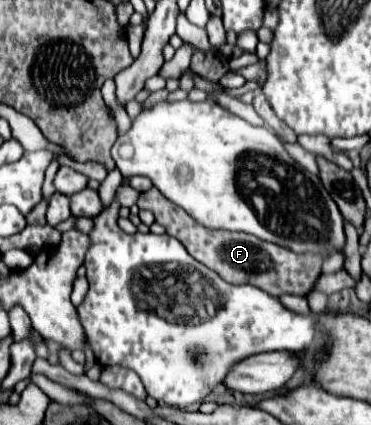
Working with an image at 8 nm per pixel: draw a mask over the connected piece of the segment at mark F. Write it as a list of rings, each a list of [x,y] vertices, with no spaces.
[[[157,188],[143,192],[139,196],[137,206],[141,210],[153,212],[155,222],[165,226],[169,236],[177,238],[195,260],[199,260],[207,268],[215,270],[229,284],[253,284],[275,298],[279,298],[283,294],[307,296],[321,274],[321,264],[323,264],[321,258],[315,258],[313,254],[305,254],[305,256],[291,254],[289,250],[283,250],[281,246],[263,242],[251,234],[209,230],[205,226],[199,226],[183,208],[169,202]]]

